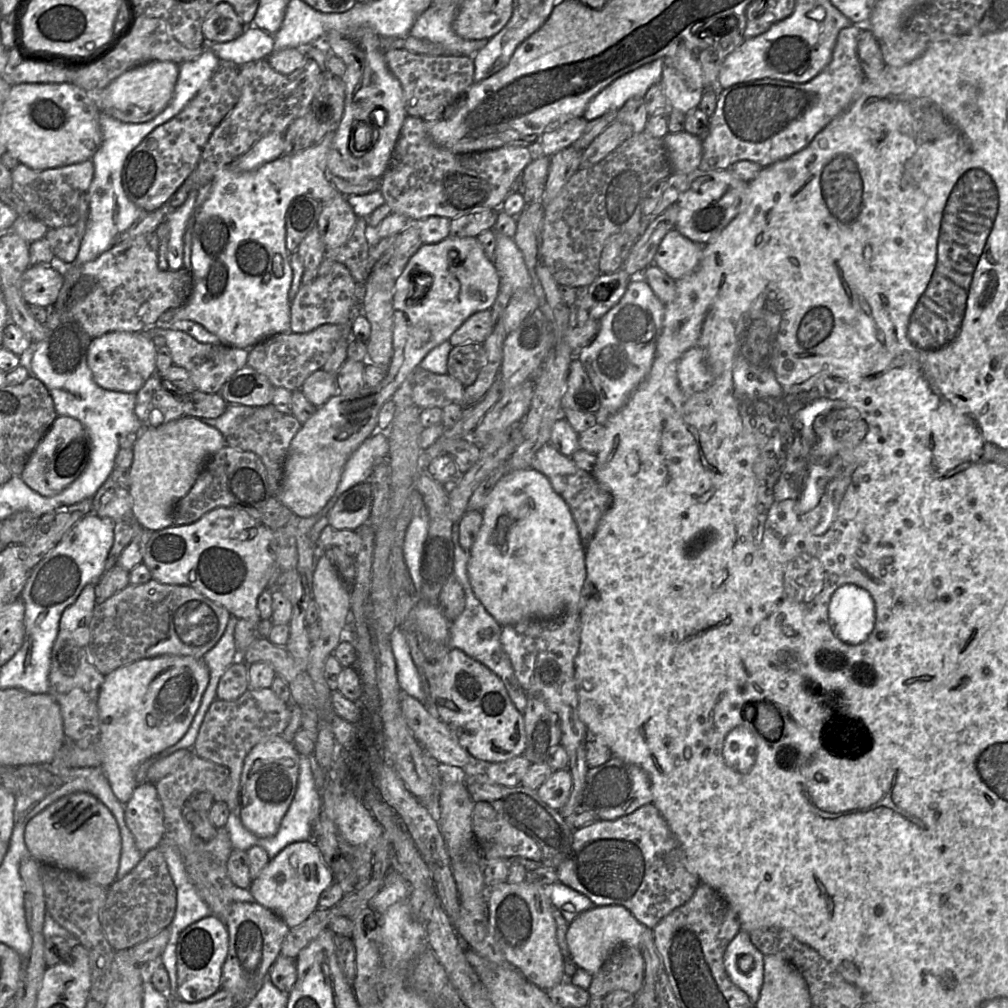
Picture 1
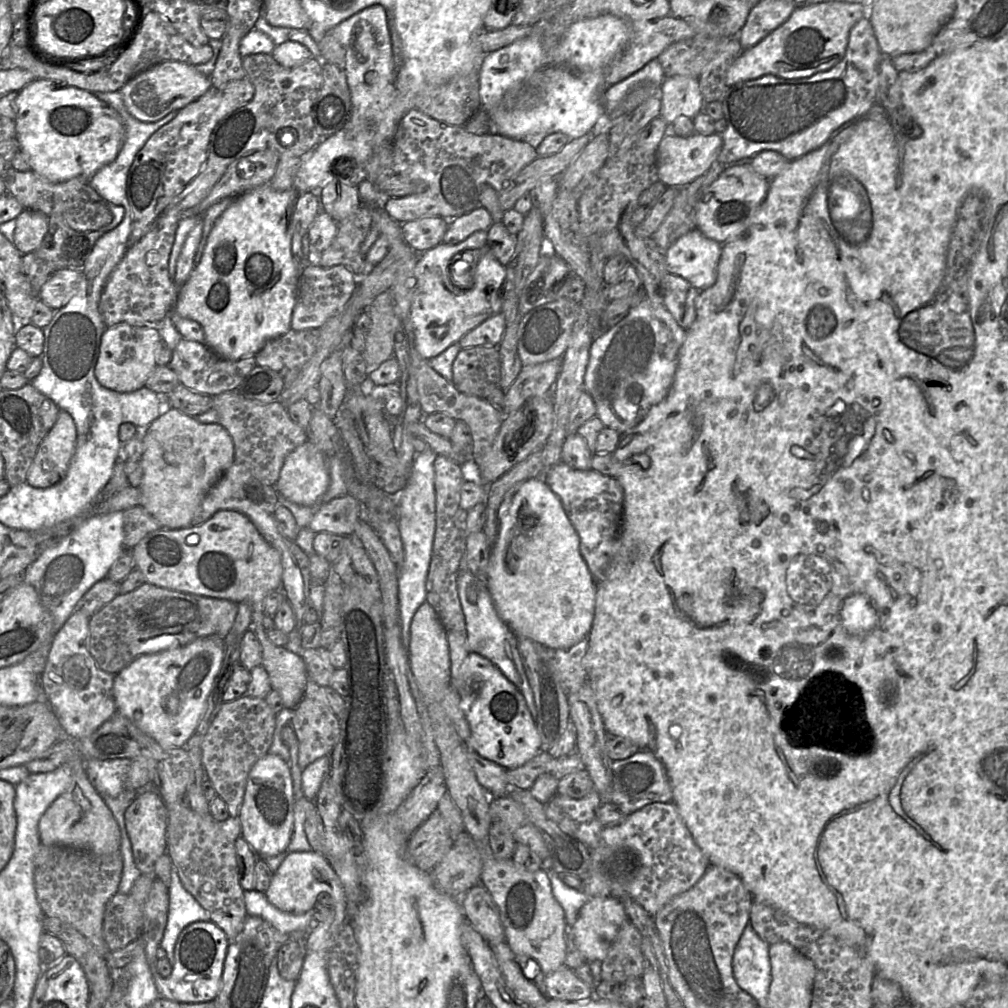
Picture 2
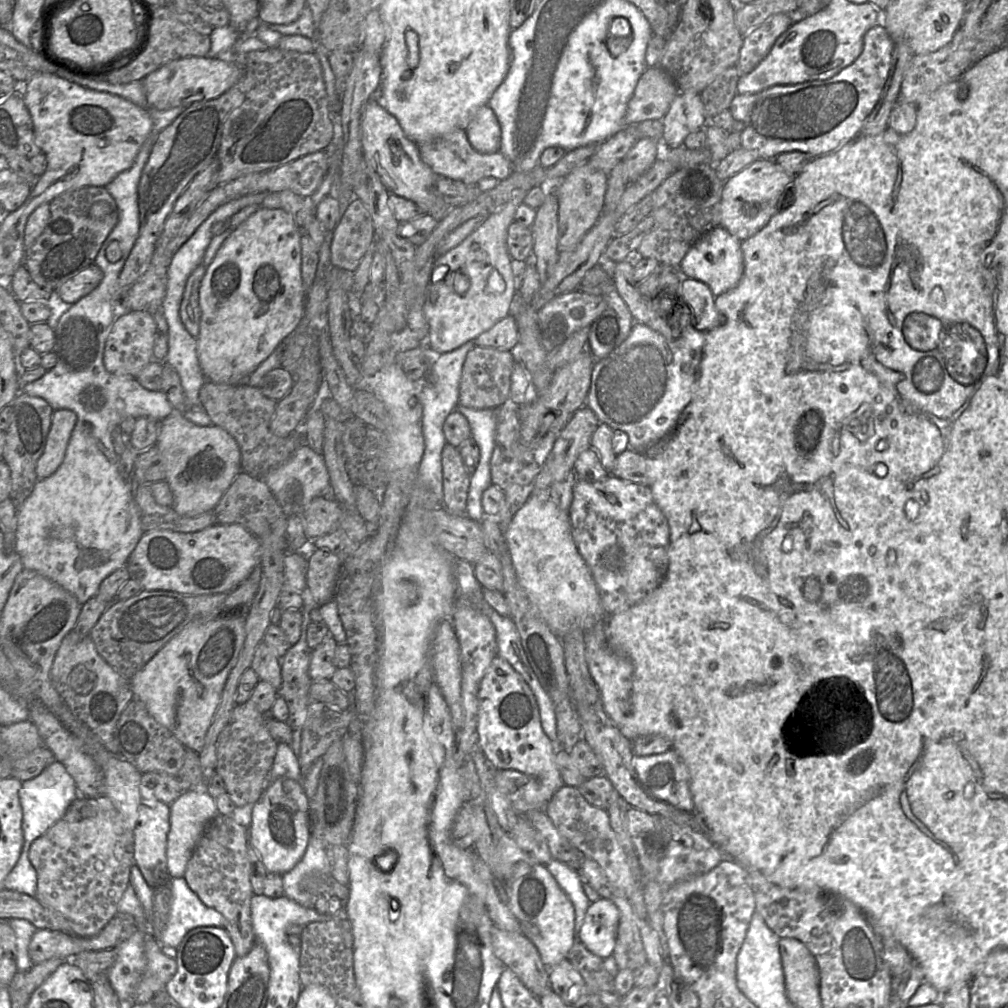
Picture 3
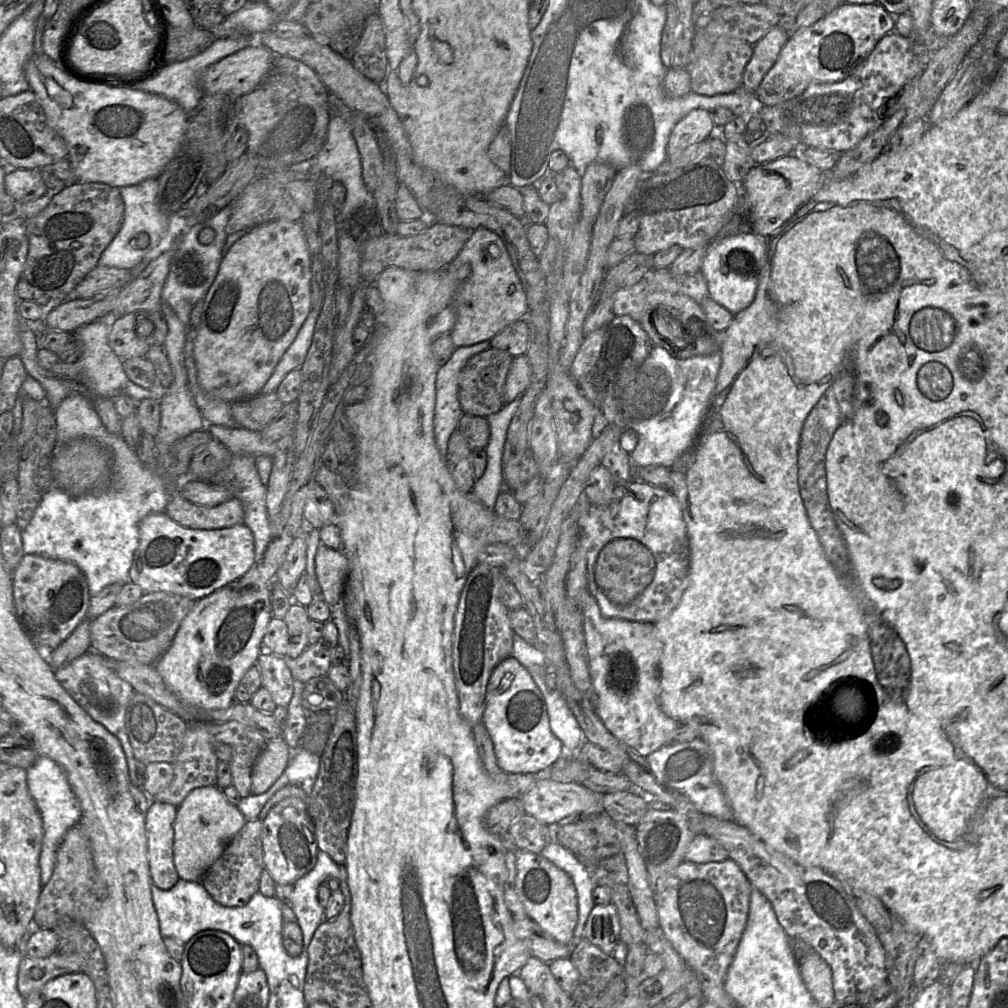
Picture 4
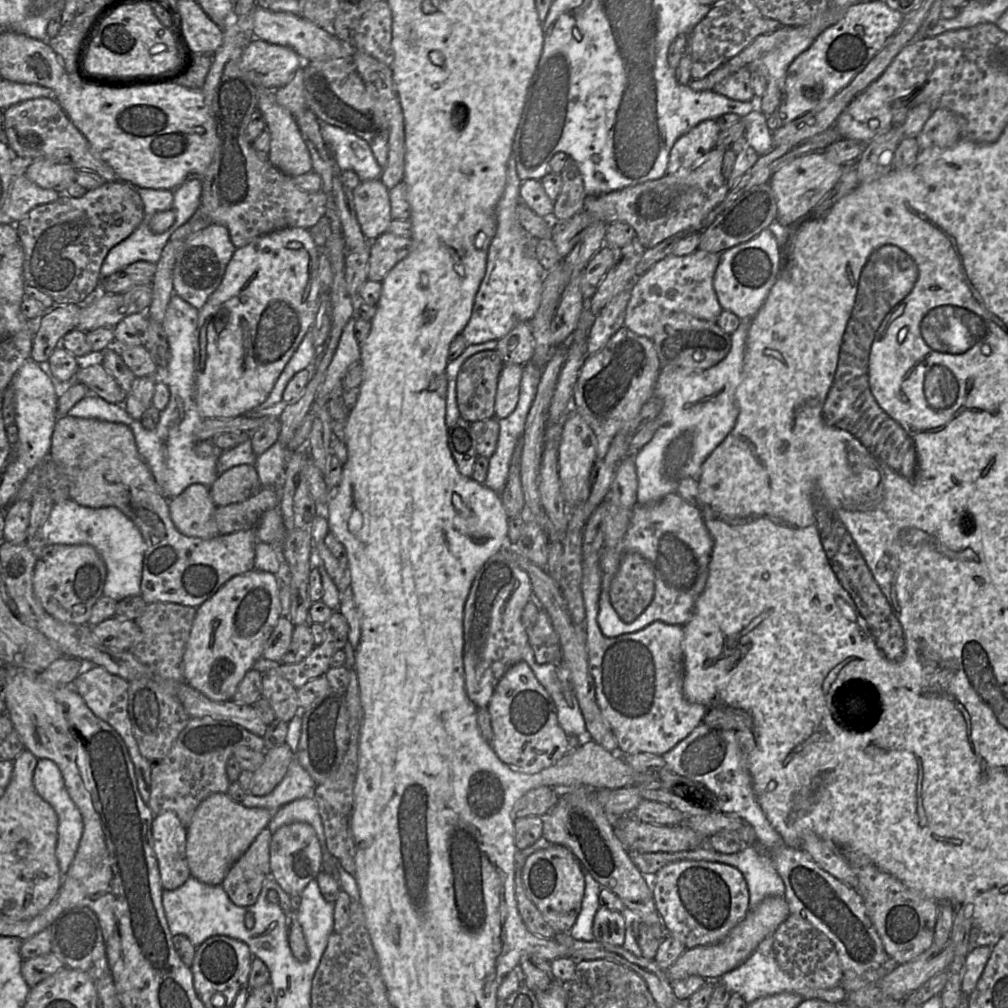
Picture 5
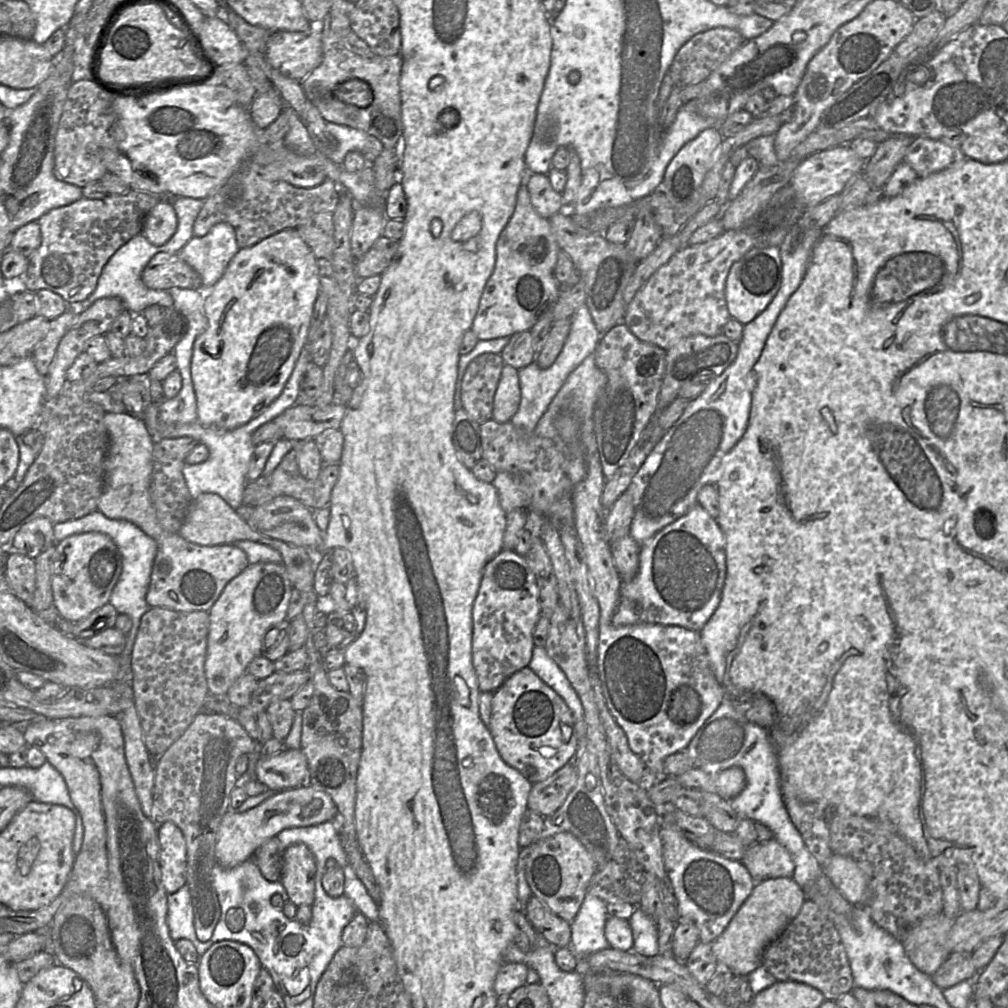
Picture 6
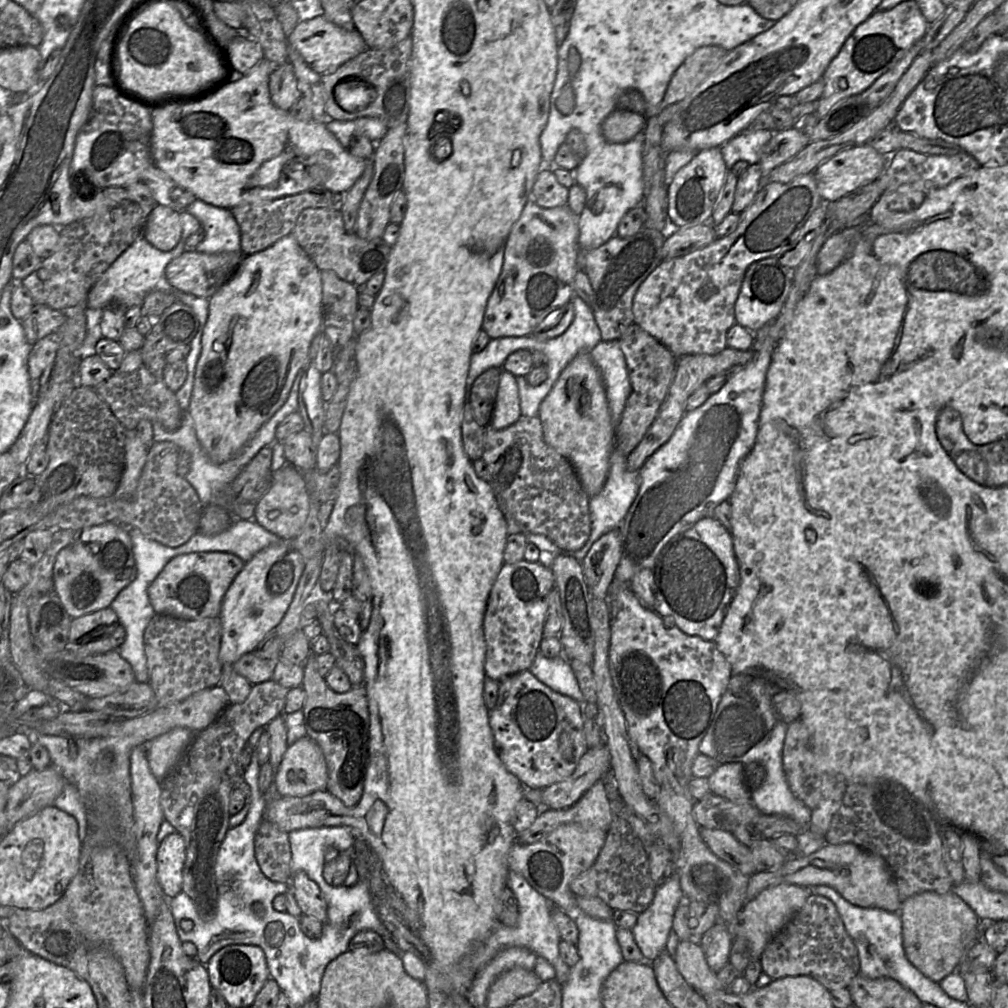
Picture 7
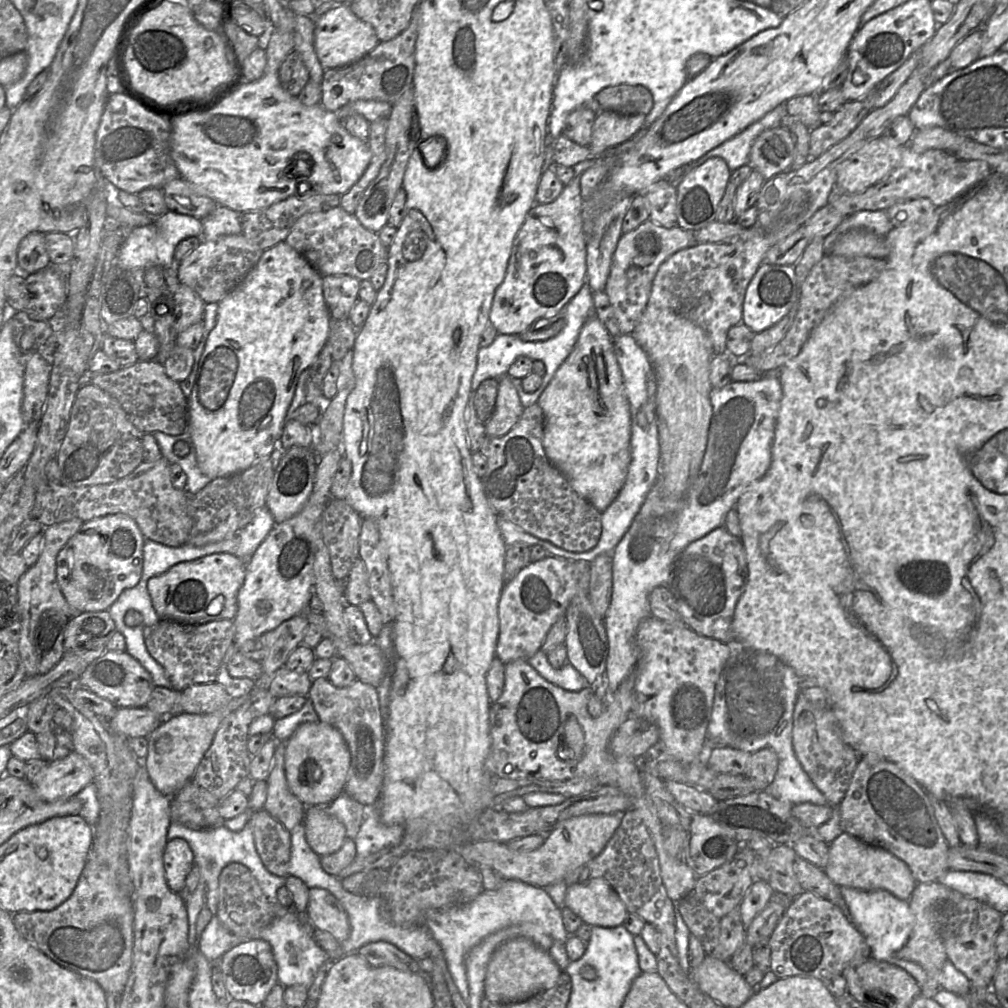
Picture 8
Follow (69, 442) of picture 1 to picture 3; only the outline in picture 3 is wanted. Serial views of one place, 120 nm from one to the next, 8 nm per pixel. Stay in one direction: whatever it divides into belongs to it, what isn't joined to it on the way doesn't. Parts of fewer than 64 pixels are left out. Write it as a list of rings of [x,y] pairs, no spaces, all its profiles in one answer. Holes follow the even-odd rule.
[[[68,409],[53,412],[44,451],[36,464],[38,480],[51,476],[62,464],[76,423],[76,415]]]

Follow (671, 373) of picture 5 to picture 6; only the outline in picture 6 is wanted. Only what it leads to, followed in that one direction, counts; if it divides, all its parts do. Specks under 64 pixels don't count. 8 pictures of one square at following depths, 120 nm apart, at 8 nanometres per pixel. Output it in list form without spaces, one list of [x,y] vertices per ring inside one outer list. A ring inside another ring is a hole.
[[[821,229],[806,231],[797,247],[790,244],[788,239],[783,243],[783,249],[780,249],[782,264],[780,288],[769,305],[756,318],[744,325],[735,360],[720,375],[710,379],[705,390],[697,398],[689,402],[681,417],[666,431],[632,478],[626,490],[632,495],[634,505],[634,515],[629,535],[639,546],[648,542],[659,531],[685,515],[696,505],[697,496],[702,487],[706,485],[716,486],[722,472],[725,456],[739,442],[747,429],[752,393],[756,387],[754,366],[779,314],[791,295],[800,286],[811,258],[812,249],[821,234]]]

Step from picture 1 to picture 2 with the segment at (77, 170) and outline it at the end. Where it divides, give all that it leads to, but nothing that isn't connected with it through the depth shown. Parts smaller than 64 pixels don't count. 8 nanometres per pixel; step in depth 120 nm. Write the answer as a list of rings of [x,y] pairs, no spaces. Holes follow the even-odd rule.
[[[9,166],[2,178],[7,186],[7,192],[14,196],[24,209],[39,211],[48,217],[59,214],[67,225],[76,231],[98,230],[111,223],[113,219],[111,211],[104,204],[80,199],[81,187],[88,183],[84,178],[75,177],[64,182],[51,183],[32,170],[21,172]]]

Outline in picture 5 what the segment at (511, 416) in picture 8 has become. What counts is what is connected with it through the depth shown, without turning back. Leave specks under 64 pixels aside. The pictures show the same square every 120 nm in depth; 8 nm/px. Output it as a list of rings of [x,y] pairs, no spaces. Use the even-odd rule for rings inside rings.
[[[505,364],[502,368],[495,394],[494,418],[506,418],[514,411],[519,400],[522,371],[523,366],[518,364]]]

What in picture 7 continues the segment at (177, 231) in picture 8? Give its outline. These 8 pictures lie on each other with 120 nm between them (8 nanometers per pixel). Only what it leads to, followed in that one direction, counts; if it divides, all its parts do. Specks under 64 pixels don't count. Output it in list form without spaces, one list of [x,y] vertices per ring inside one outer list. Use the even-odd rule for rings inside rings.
[[[187,211],[179,212],[179,216],[182,225],[181,237],[172,250],[160,251],[146,241],[143,236],[140,236],[107,268],[93,285],[86,298],[87,319],[90,316],[98,316],[100,322],[102,310],[113,301],[124,303],[127,307],[142,306],[146,295],[153,290],[174,293],[175,289],[165,276],[165,269],[173,259],[185,251],[187,238],[201,228],[199,221]]]

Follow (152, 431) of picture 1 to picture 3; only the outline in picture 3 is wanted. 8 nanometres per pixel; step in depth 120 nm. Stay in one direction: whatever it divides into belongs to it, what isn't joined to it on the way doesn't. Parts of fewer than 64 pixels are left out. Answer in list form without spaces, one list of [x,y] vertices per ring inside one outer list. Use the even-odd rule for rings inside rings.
[[[174,411],[159,422],[155,443],[163,460],[165,479],[173,495],[171,507],[181,516],[195,517],[213,510],[241,470],[237,441],[223,428],[199,426]]]

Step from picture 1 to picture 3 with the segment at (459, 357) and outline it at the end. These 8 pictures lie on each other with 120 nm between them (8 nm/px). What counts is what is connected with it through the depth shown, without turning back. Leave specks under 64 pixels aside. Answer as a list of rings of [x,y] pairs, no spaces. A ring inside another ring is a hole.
[[[474,347],[463,363],[459,404],[472,409],[497,408],[508,400],[514,358],[510,351],[493,347]]]

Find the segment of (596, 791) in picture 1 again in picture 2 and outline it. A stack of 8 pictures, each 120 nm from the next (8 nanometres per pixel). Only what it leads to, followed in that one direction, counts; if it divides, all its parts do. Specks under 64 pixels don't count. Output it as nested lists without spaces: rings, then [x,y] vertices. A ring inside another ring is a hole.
[[[639,751],[626,759],[614,761],[611,769],[611,784],[605,793],[599,795],[603,802],[618,805],[627,813],[634,813],[655,802],[673,803],[672,786],[667,771],[653,753]]]

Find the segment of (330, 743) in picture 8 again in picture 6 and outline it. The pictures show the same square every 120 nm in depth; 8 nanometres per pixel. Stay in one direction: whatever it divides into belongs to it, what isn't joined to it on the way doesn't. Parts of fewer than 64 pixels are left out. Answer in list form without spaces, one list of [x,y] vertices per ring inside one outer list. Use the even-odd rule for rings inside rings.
[[[284,747],[279,753],[261,757],[255,768],[256,779],[269,790],[281,791],[309,783],[309,769],[301,749]]]

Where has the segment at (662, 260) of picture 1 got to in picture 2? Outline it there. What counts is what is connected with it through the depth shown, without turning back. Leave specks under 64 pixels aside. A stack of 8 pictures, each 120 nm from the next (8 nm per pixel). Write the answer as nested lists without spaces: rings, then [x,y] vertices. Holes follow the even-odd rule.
[[[695,229],[681,236],[664,256],[671,274],[682,277],[701,291],[716,282],[722,248],[723,244]]]

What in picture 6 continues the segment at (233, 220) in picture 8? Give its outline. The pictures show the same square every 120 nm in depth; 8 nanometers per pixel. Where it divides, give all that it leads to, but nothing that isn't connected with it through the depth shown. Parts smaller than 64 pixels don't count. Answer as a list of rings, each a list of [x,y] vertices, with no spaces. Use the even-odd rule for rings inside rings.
[[[220,222],[203,237],[193,236],[179,255],[201,278],[199,290],[209,291],[239,251],[235,229]]]

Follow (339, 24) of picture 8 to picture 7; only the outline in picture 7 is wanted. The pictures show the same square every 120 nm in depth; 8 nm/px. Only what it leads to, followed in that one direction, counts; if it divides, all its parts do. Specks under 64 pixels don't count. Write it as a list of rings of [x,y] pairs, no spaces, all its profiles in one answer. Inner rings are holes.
[[[324,14],[301,20],[288,36],[287,42],[302,56],[312,70],[321,75],[333,71],[367,49],[359,31],[345,30],[329,21]]]

